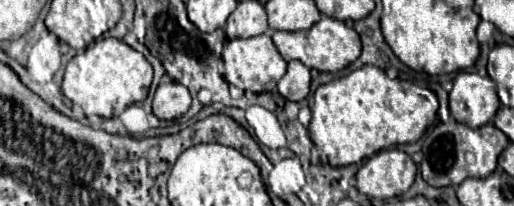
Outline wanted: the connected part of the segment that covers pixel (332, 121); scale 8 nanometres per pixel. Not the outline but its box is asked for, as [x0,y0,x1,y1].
[308,65,438,167]

